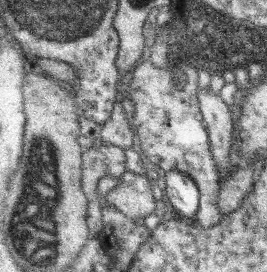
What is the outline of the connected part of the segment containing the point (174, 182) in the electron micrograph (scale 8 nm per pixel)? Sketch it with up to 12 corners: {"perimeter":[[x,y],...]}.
{"perimeter":[[182,170],[165,176],[173,209],[195,219],[201,203],[197,181]]}

